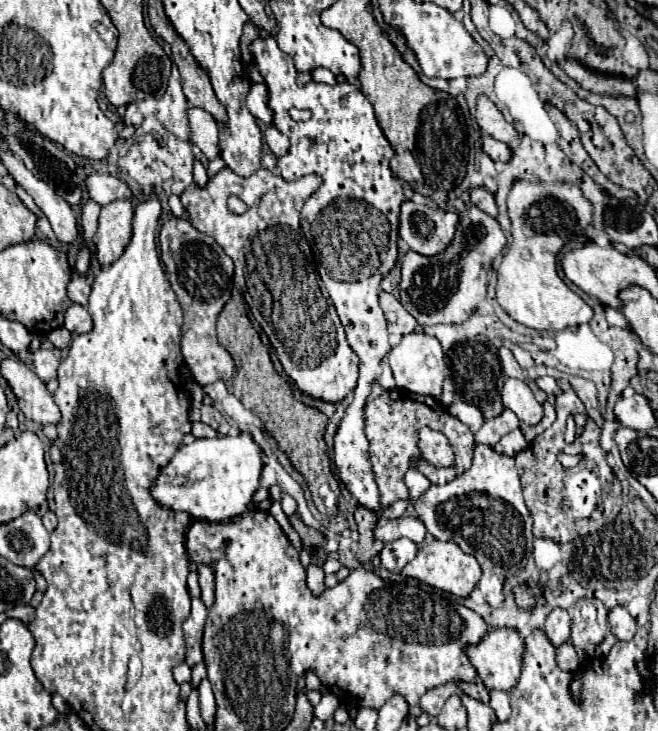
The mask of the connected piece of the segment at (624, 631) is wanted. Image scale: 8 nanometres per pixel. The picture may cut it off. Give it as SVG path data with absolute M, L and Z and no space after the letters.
M617 606L609 612L609 624L611 624L611 632L619 640L631 640L635 636L637 624L625 606Z

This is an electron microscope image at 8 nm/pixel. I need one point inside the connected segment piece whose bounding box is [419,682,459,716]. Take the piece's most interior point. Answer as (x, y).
(431, 702)

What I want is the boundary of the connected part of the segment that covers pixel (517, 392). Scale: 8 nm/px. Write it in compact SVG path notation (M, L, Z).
M505 378L501 398L503 398L503 406L513 410L517 418L525 424L535 426L543 418L543 406L535 400L529 386L521 380Z

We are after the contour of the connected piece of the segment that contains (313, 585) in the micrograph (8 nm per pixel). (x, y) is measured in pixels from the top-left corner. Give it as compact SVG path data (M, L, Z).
M309 564L307 566L307 584L309 584L309 588L311 588L311 592L313 594L317 594L317 592L323 592L323 588L325 588L325 584L323 584L323 570L317 566L317 564Z

